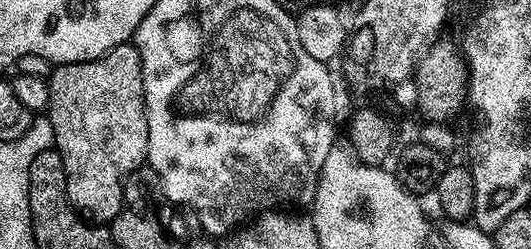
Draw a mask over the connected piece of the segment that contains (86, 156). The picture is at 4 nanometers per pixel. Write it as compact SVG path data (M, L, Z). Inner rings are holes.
M133 42L121 43L92 61L59 63L49 72L48 82L48 118L54 130L54 147L64 161L68 201L83 219L95 225L109 225L122 212L122 188L126 178L146 163L148 117L138 48Z

